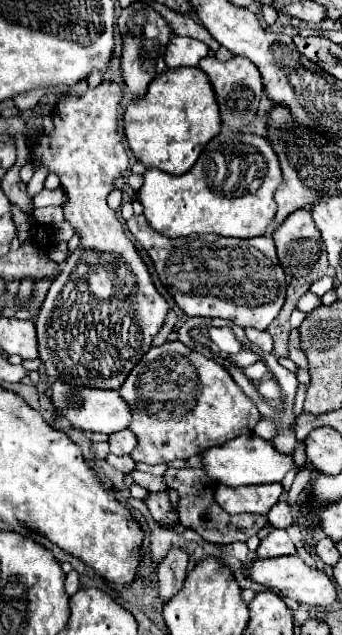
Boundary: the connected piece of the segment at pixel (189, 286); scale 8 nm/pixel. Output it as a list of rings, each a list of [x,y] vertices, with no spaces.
[[[134,215],[128,219],[126,227],[146,249],[162,285],[188,317],[222,317],[238,323],[238,327],[254,327],[262,331],[280,313],[288,283],[272,237],[232,239],[218,235],[190,235],[184,239],[170,239],[158,235],[144,215]]]

